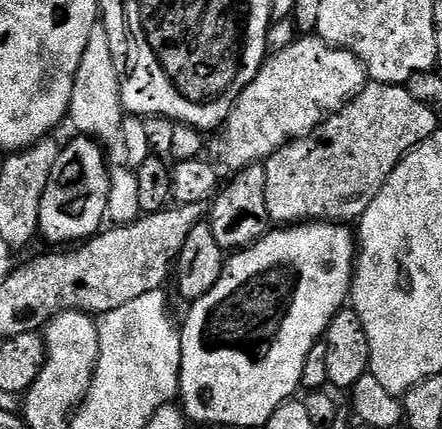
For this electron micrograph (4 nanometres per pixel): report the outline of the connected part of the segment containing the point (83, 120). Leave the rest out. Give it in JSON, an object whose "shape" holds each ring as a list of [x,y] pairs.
{"shape":[[[98,22],[92,27],[86,50],[82,54],[82,62],[78,66],[78,74],[74,78],[67,119],[75,133],[109,146],[108,144],[117,145],[121,141],[125,115],[124,109],[120,106],[120,83],[110,54],[110,38],[103,23]]]}

